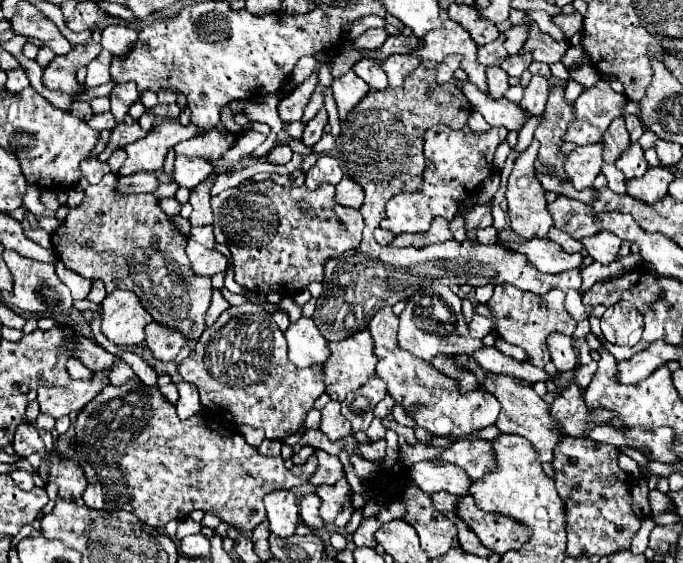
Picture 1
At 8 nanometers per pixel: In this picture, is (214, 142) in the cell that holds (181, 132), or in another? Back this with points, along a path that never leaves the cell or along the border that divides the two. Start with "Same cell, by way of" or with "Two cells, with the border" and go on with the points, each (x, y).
Two cells, with the border (175, 148), (175, 145), (178, 145), (180, 142), (203, 136), (211, 131), (219, 132), (224, 136), (230, 135), (230, 133)

